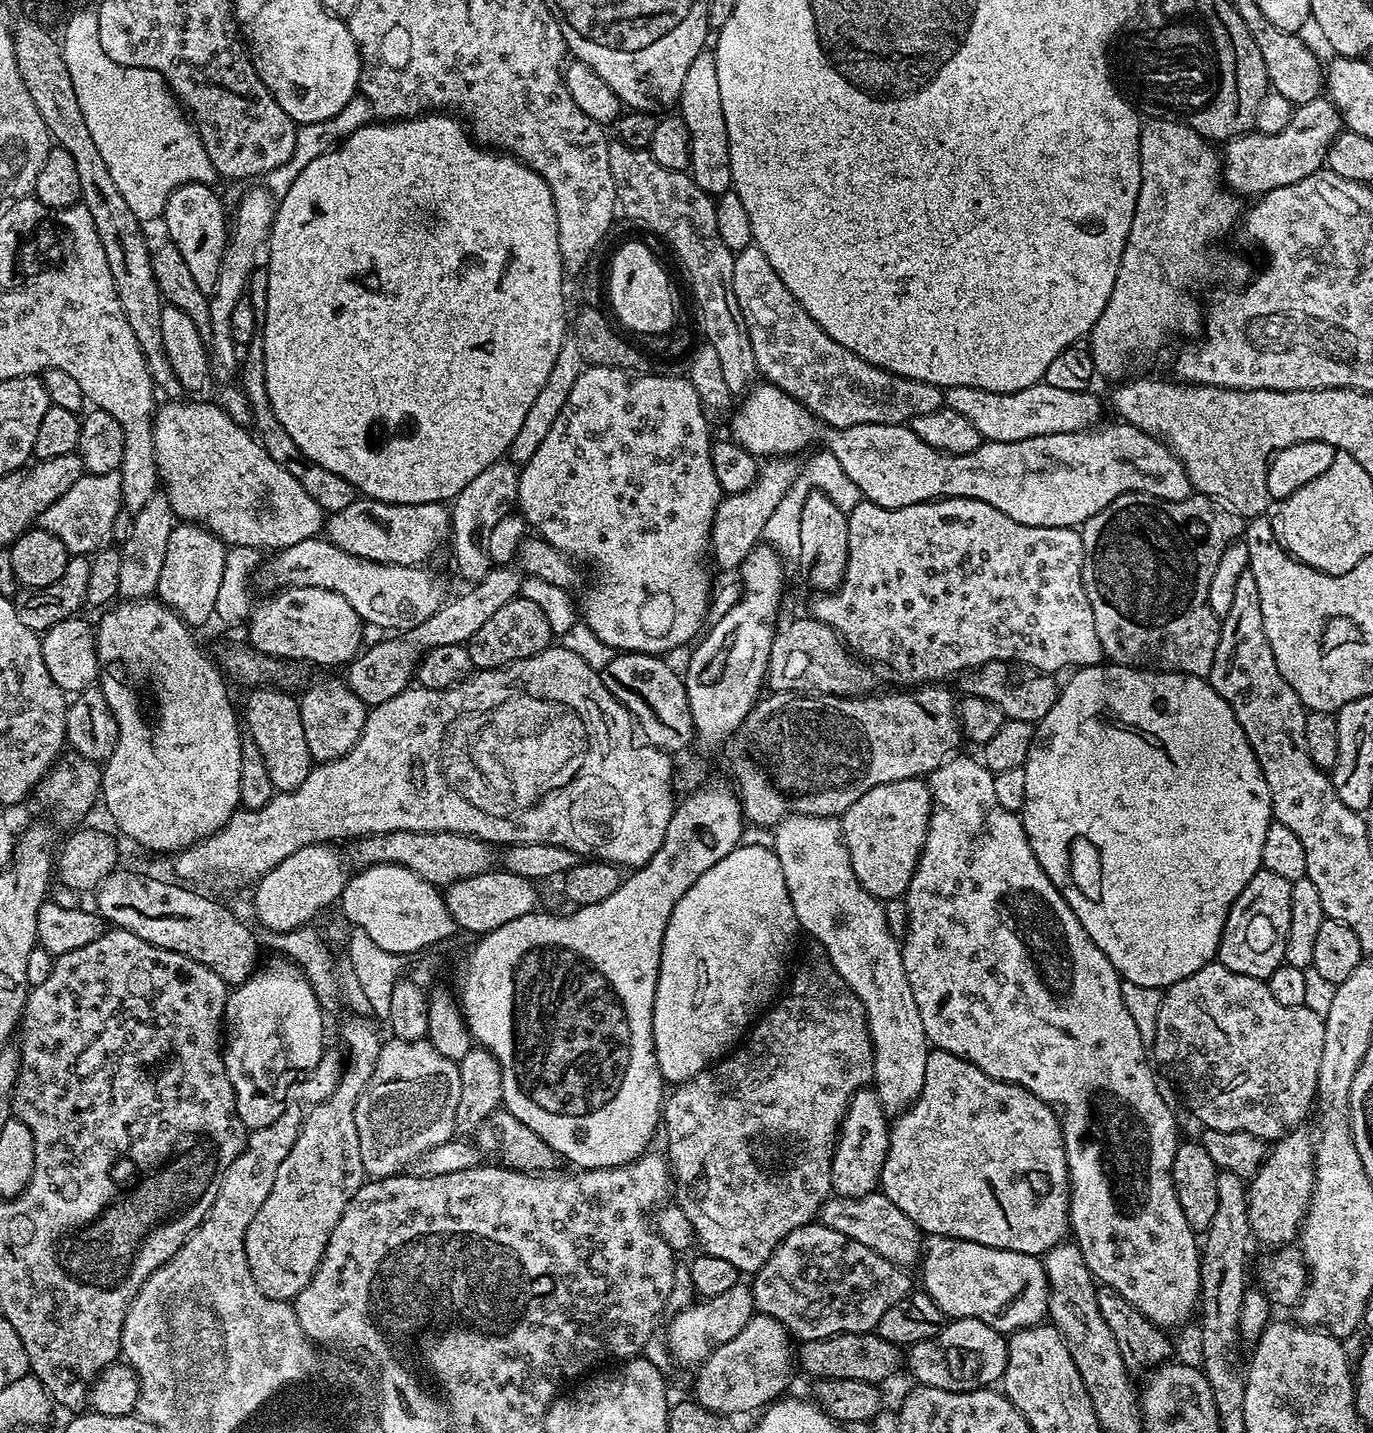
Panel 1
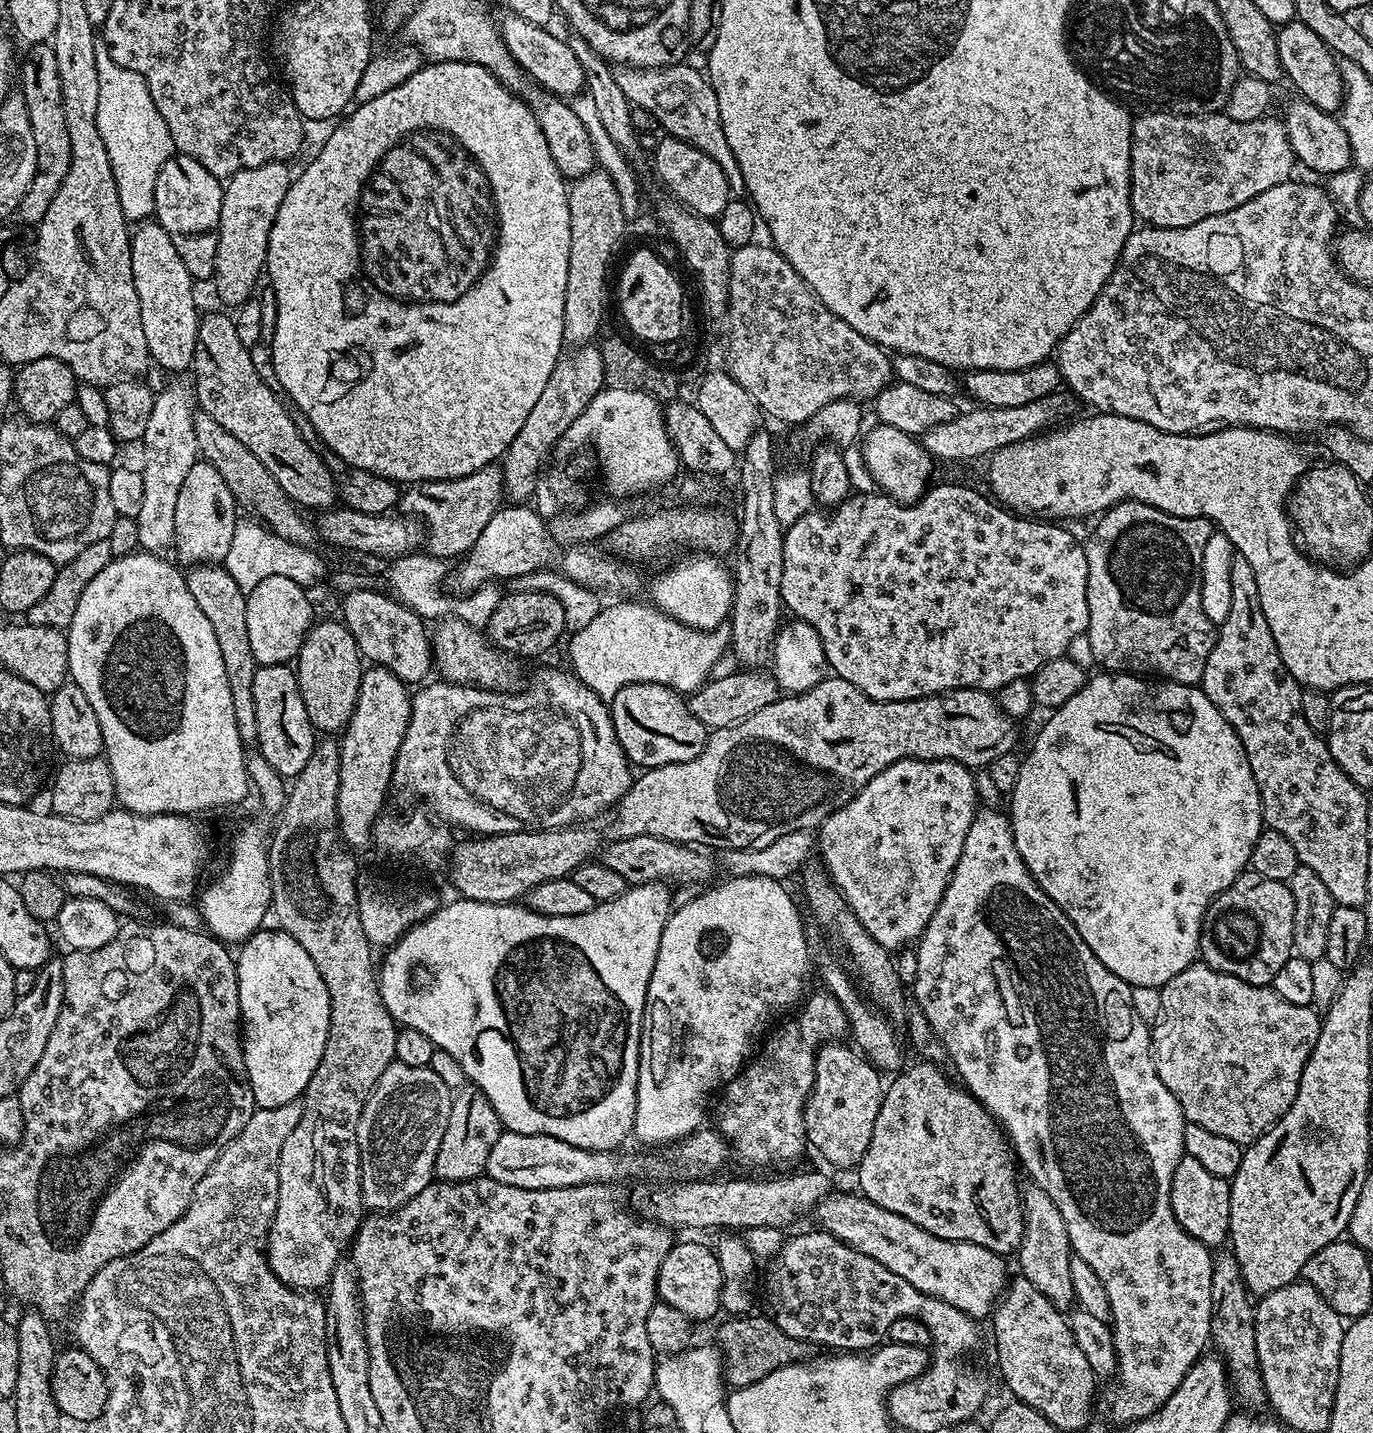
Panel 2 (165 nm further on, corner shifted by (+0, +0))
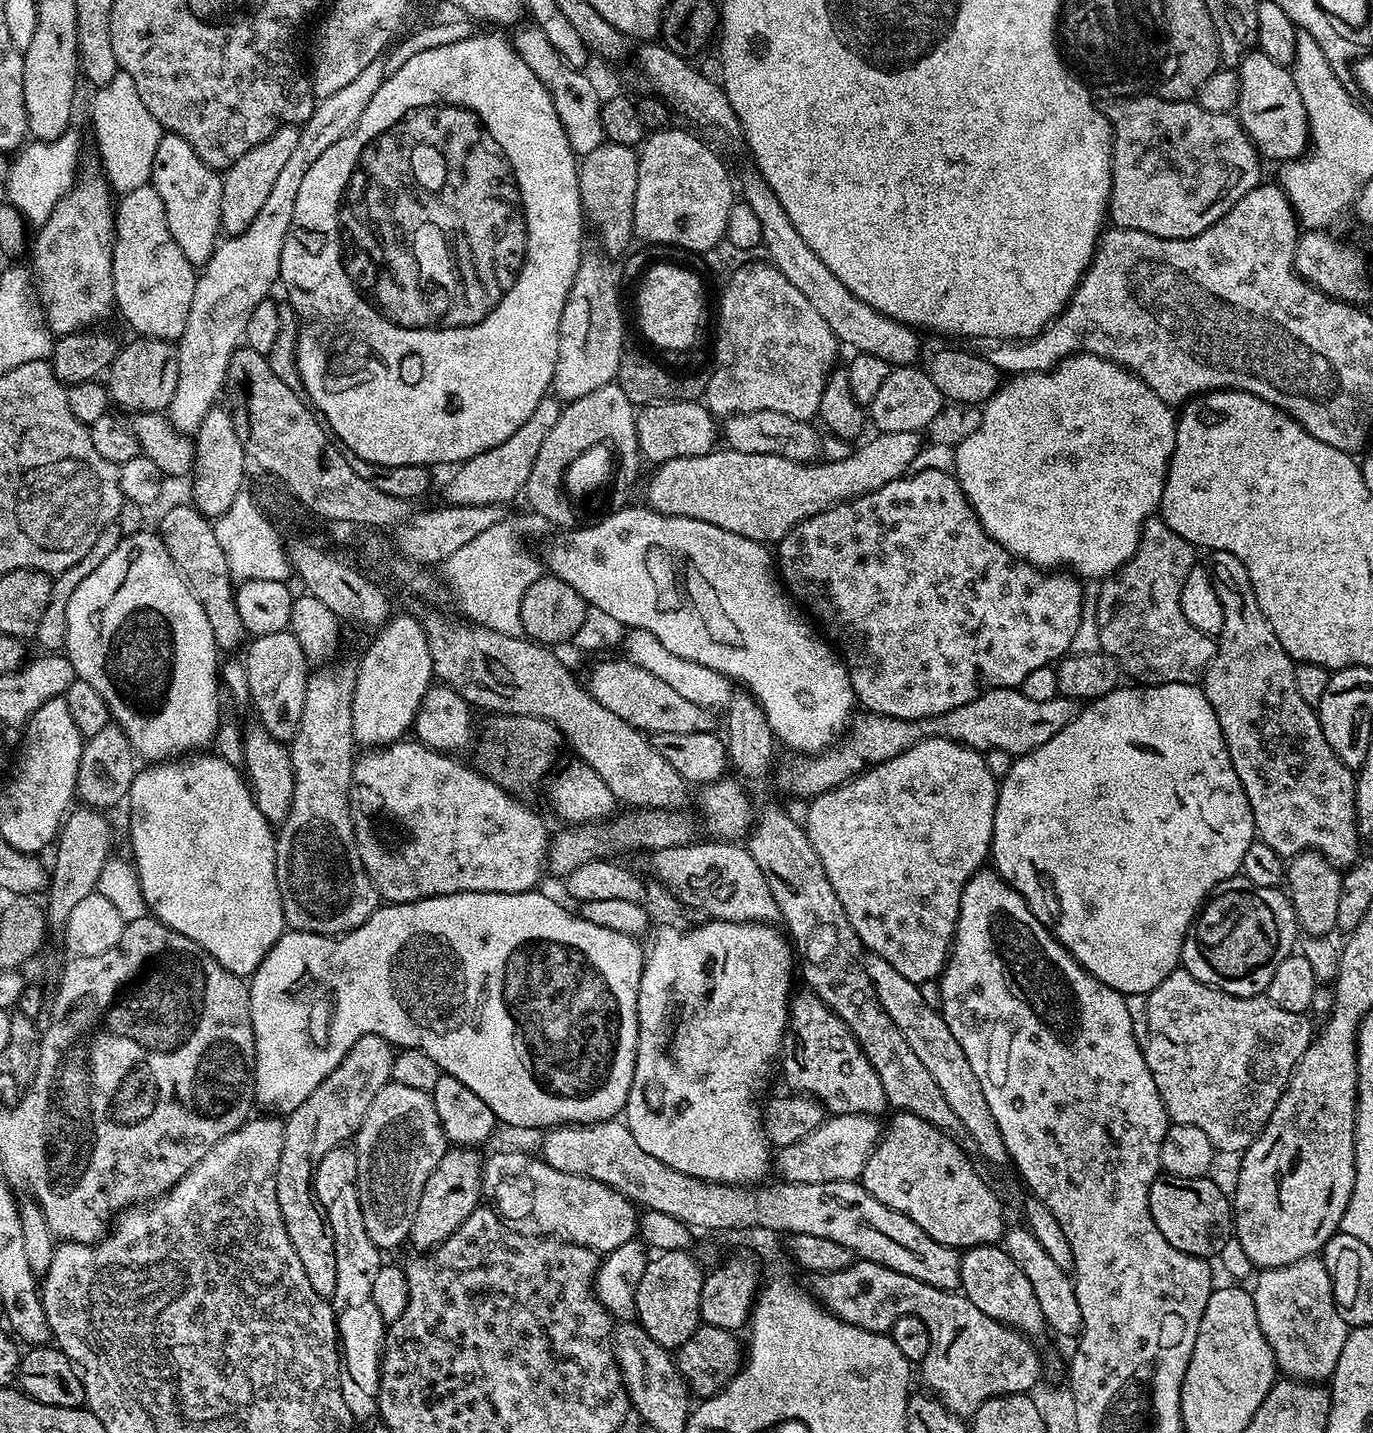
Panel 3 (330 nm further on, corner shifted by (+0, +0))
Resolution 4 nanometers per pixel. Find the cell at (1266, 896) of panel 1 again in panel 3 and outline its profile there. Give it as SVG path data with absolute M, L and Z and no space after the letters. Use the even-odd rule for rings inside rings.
M1243 874L1222 881L1212 895L1205 899L1191 928L1184 935L1180 963L1198 982L1220 988L1226 994L1238 998L1263 996L1274 978L1274 970L1288 956L1293 955L1298 944L1298 925L1292 909L1292 901L1280 888L1254 886Z

